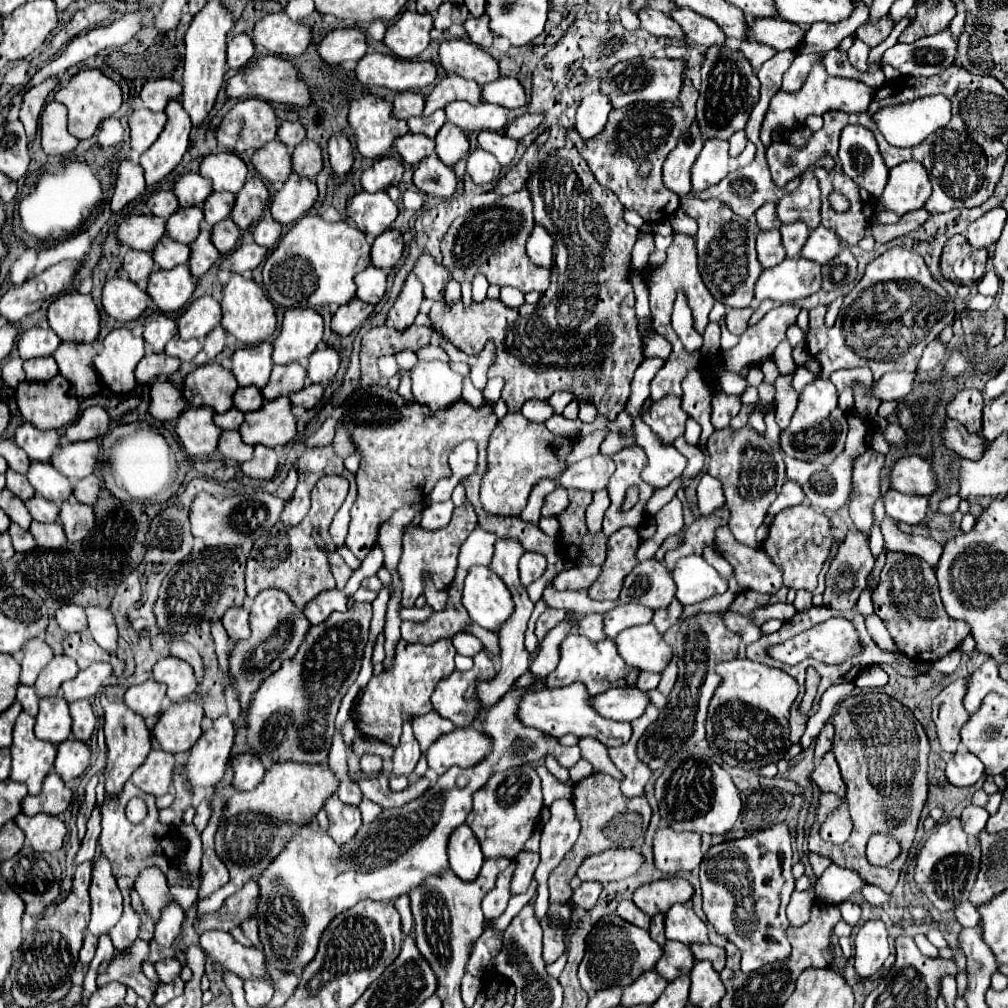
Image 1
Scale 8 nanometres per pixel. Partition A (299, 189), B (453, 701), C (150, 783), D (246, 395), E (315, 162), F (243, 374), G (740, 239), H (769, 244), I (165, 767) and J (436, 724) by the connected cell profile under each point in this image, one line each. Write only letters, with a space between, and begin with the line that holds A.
A
B
C I
D
E
F
G
H
J

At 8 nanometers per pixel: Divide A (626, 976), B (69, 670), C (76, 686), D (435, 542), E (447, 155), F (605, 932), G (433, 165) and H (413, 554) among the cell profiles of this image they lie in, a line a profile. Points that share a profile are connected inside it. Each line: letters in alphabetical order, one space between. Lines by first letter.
A F
B
C
D H
E
G

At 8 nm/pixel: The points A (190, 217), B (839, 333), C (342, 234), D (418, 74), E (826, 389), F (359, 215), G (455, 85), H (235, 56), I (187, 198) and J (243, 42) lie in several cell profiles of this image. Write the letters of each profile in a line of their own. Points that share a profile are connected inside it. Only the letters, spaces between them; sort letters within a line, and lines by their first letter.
A
B
C
D
E
F
G
H J
I

